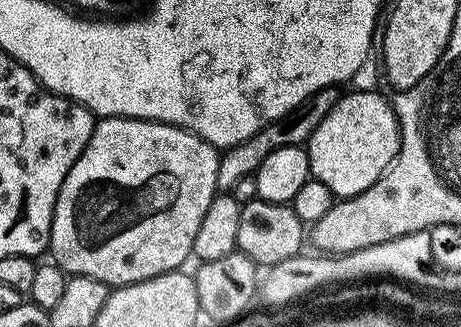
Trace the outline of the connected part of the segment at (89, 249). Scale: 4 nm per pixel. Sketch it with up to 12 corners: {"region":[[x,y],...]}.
{"region":[[98,119],[47,249],[109,288],[180,269],[221,152]]}

